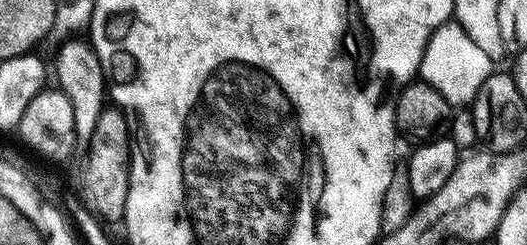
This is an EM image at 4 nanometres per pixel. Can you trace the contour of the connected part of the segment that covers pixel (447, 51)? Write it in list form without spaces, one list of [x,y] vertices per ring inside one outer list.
[[[450,21],[439,25],[439,29],[435,29],[435,33],[427,41],[427,49],[421,58],[419,79],[420,82],[431,85],[431,89],[443,93],[445,100],[455,109],[465,109],[472,104],[483,81],[487,81],[487,77],[494,74],[494,71],[495,63],[491,57],[487,57],[471,41],[456,21]]]

